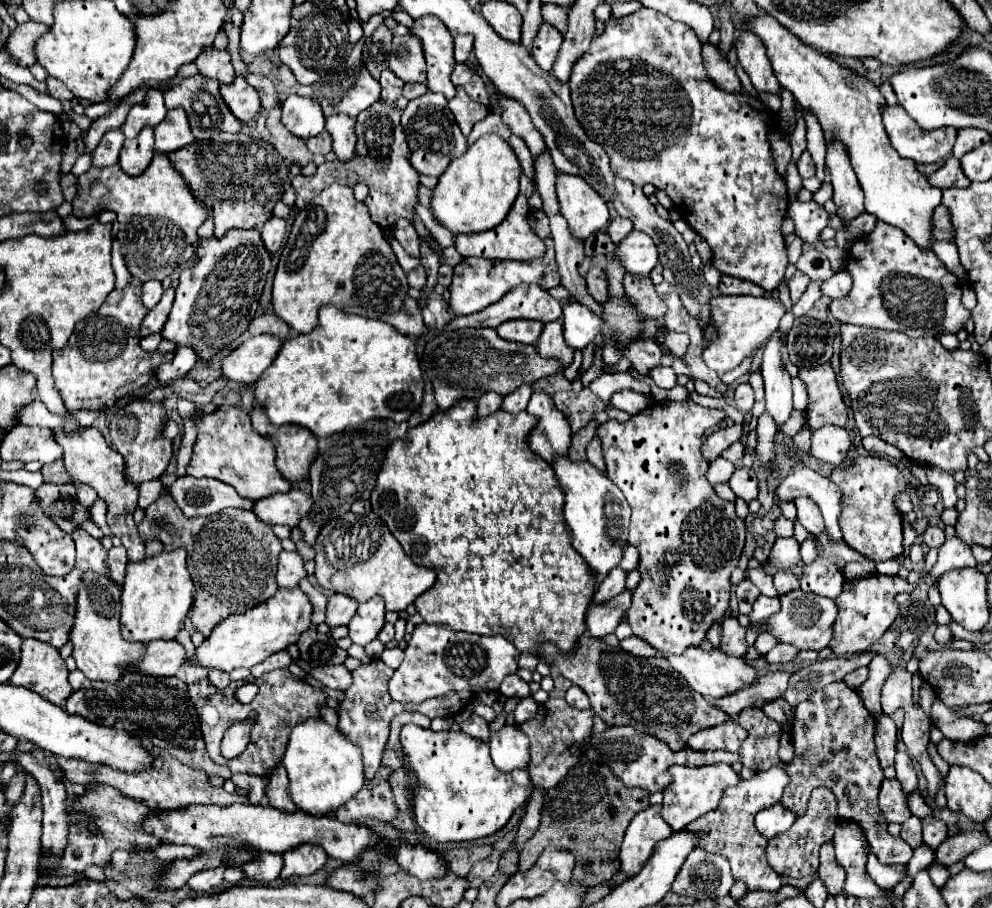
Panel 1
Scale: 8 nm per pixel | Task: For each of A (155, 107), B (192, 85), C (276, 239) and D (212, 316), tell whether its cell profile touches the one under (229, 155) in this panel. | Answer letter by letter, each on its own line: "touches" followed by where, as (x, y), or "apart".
A: apart
B: touches (216, 135)
C: touches (265, 222)
D: touches (236, 228)

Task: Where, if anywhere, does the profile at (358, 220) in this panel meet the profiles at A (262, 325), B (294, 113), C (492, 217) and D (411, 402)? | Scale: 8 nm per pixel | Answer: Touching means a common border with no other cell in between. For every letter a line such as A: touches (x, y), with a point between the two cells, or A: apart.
A: touches (283, 320)
B: apart
C: apart
D: touches (357, 315)

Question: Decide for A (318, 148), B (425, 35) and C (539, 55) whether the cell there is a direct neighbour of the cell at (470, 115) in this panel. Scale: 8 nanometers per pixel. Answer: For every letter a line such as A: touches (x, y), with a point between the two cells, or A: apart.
A: apart
B: touches (454, 95)
C: apart

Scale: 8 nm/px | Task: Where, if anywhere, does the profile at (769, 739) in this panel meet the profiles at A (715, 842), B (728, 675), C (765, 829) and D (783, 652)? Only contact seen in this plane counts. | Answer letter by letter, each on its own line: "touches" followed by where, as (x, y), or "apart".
A: touches (769, 768)
B: apart
C: apart
D: apart

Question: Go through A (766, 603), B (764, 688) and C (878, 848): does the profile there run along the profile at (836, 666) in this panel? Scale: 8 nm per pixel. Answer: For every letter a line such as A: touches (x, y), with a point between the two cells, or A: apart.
A: apart
B: touches (787, 686)
C: touches (818, 691)

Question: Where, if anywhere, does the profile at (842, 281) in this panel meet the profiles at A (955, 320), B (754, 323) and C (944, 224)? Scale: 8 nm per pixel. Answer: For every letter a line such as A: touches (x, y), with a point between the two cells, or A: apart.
A: touches (851, 285)
B: apart
C: apart

